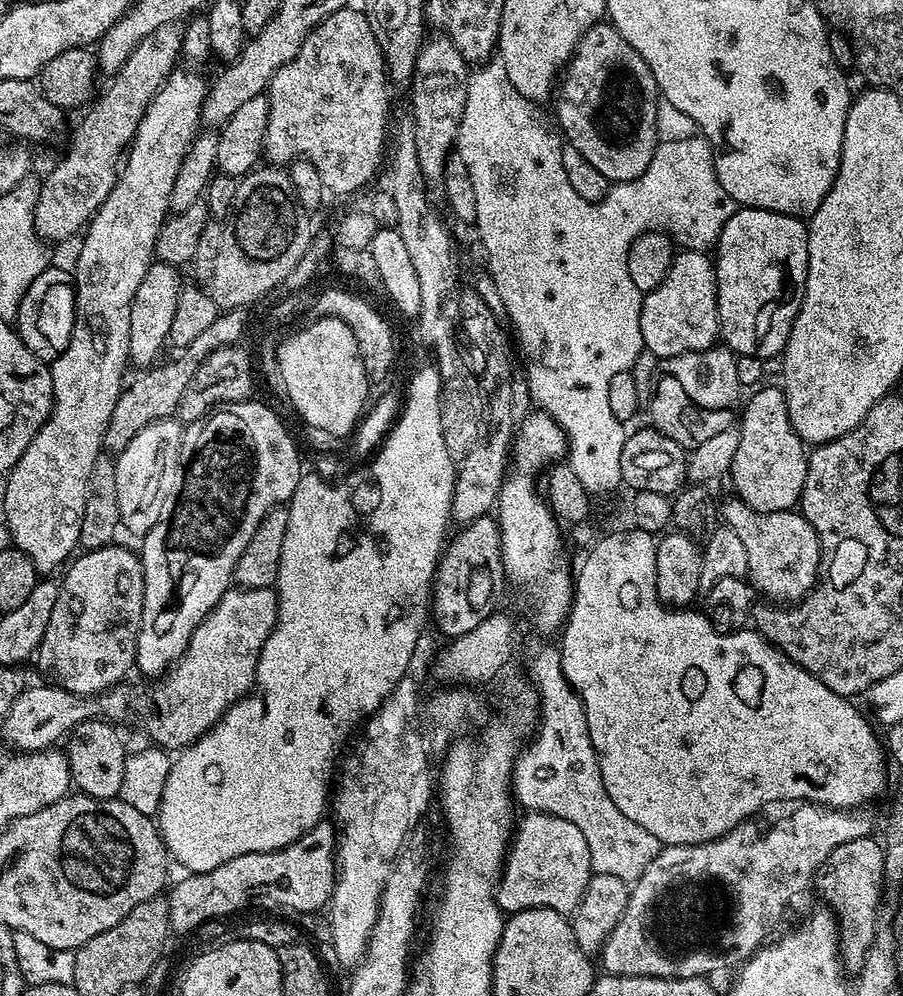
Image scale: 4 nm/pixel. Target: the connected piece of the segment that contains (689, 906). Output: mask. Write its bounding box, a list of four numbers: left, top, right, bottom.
[599,800,872,978]

